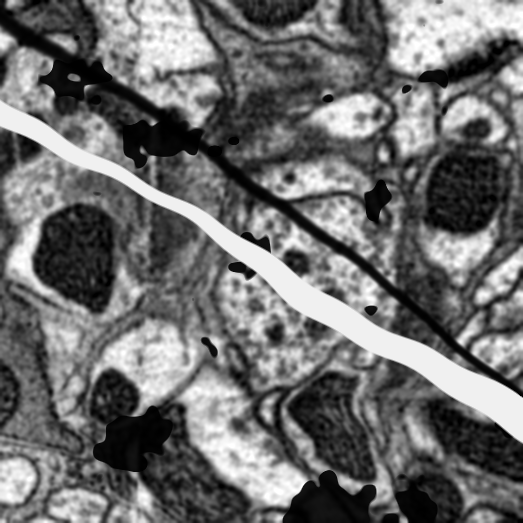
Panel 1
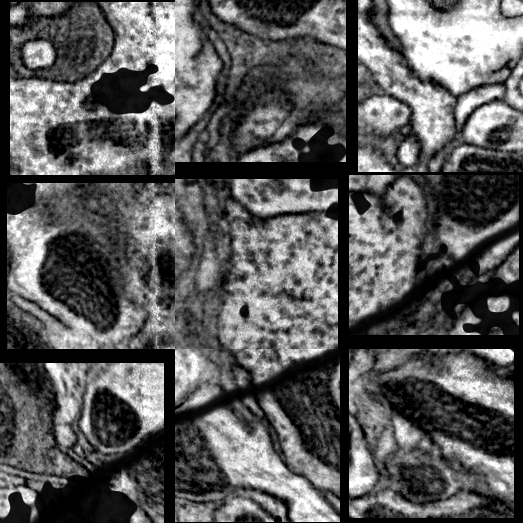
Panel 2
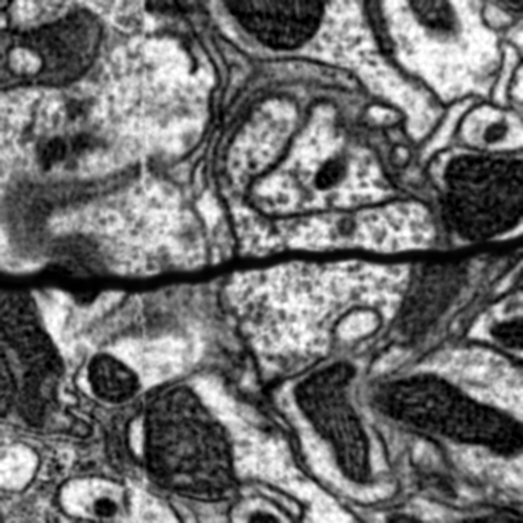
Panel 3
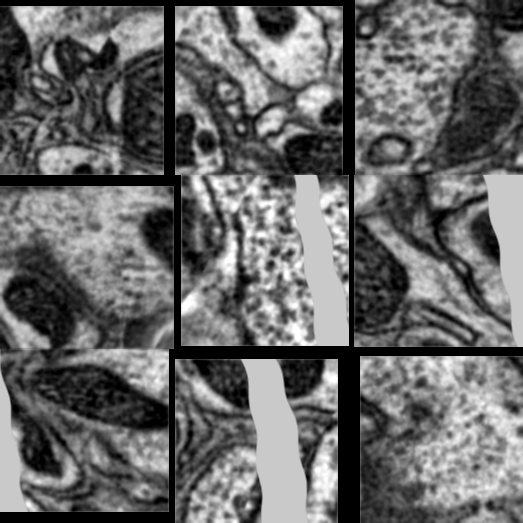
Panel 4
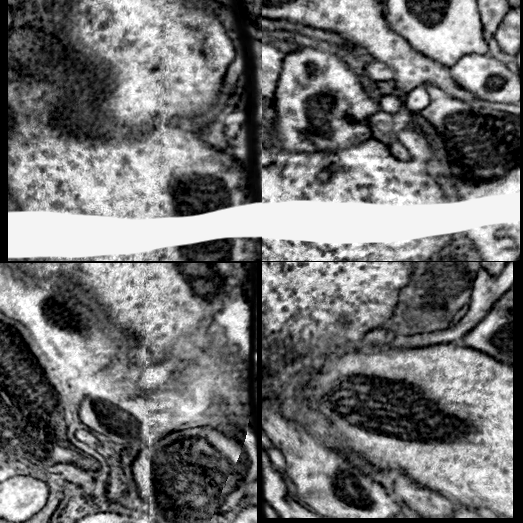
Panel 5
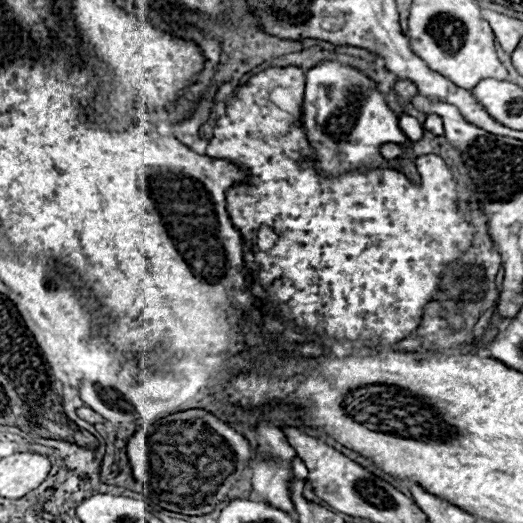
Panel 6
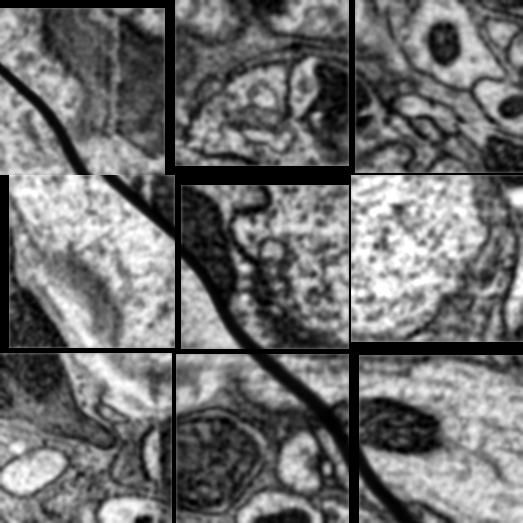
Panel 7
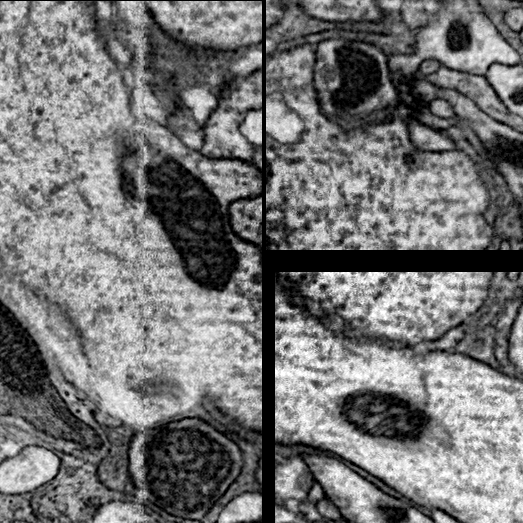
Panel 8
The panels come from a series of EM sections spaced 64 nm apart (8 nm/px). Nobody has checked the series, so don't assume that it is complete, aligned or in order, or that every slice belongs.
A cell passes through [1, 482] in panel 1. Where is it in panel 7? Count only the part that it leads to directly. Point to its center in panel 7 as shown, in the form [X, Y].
[25, 476]

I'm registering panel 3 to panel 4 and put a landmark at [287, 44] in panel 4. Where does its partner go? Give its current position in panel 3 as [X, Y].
[457, 61]

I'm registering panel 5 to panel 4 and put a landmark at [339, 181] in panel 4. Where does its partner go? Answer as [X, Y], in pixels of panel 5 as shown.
[292, 162]

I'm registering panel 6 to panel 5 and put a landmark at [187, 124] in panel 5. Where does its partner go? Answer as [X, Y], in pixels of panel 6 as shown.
[167, 132]

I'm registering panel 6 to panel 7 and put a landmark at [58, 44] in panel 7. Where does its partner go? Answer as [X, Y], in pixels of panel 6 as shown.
[85, 29]

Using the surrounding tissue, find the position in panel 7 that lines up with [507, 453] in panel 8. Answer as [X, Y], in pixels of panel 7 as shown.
[504, 456]

